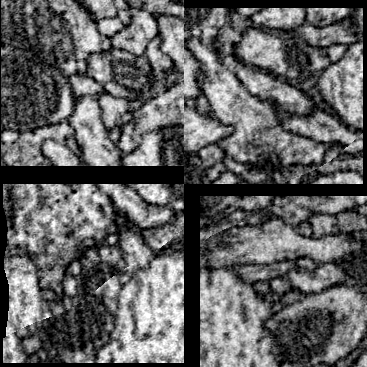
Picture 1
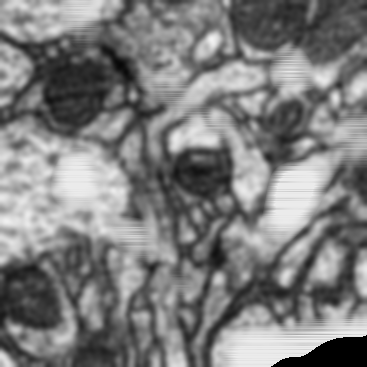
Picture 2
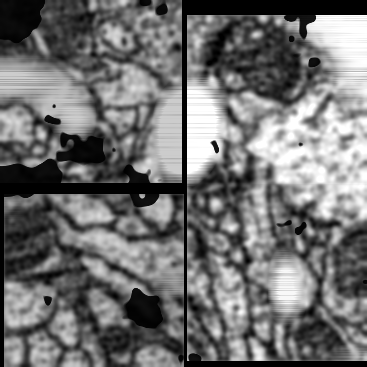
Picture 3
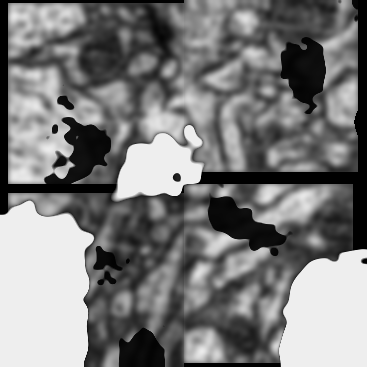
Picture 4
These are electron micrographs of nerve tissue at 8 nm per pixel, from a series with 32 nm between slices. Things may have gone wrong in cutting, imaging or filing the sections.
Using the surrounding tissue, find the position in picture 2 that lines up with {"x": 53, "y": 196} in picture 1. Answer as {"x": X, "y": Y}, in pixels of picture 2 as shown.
{"x": 178, "y": 39}

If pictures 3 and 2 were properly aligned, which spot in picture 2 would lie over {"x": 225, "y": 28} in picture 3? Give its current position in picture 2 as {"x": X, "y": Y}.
{"x": 107, "y": 46}

